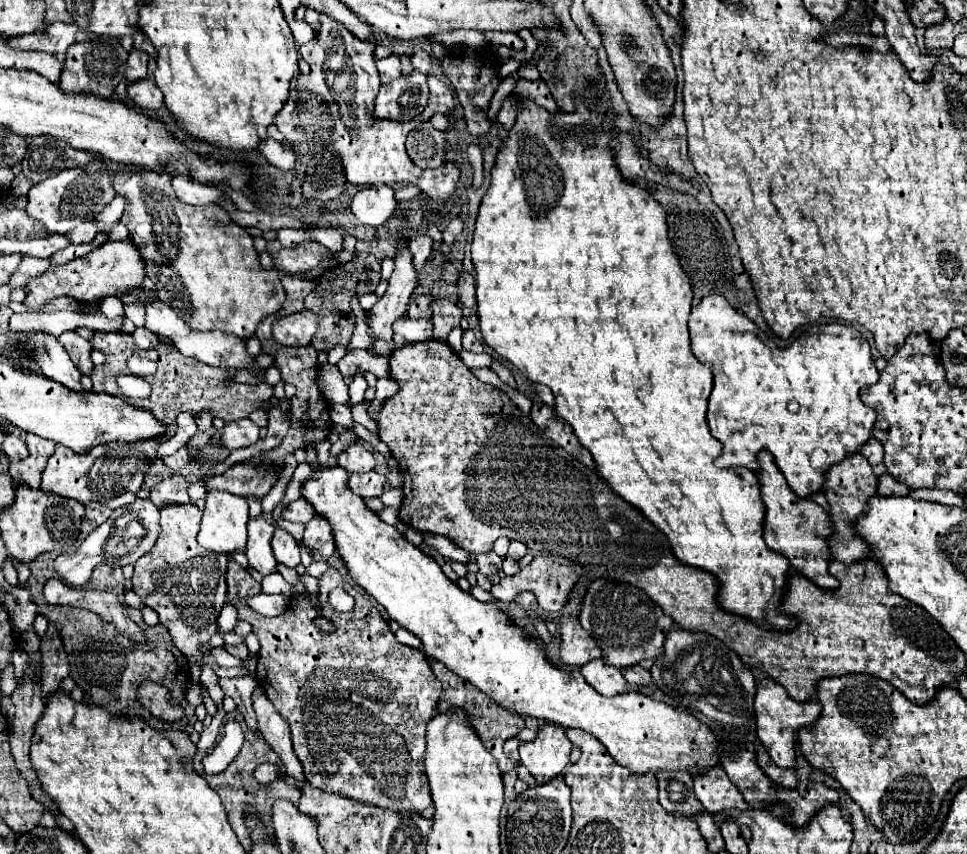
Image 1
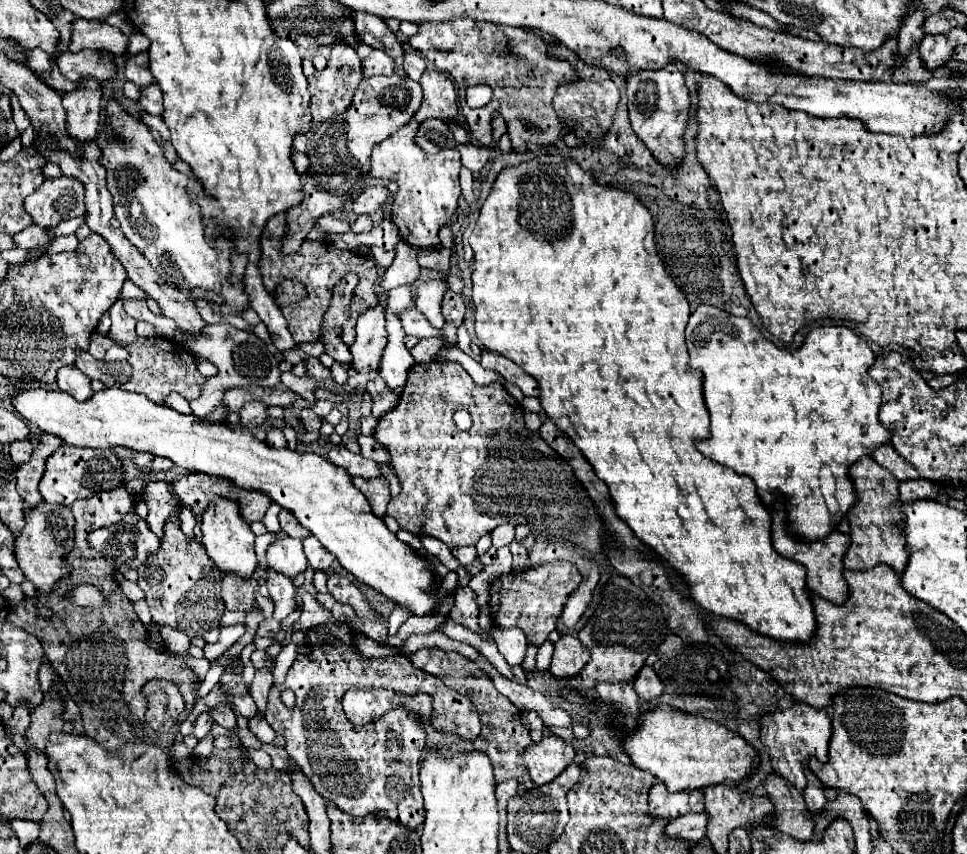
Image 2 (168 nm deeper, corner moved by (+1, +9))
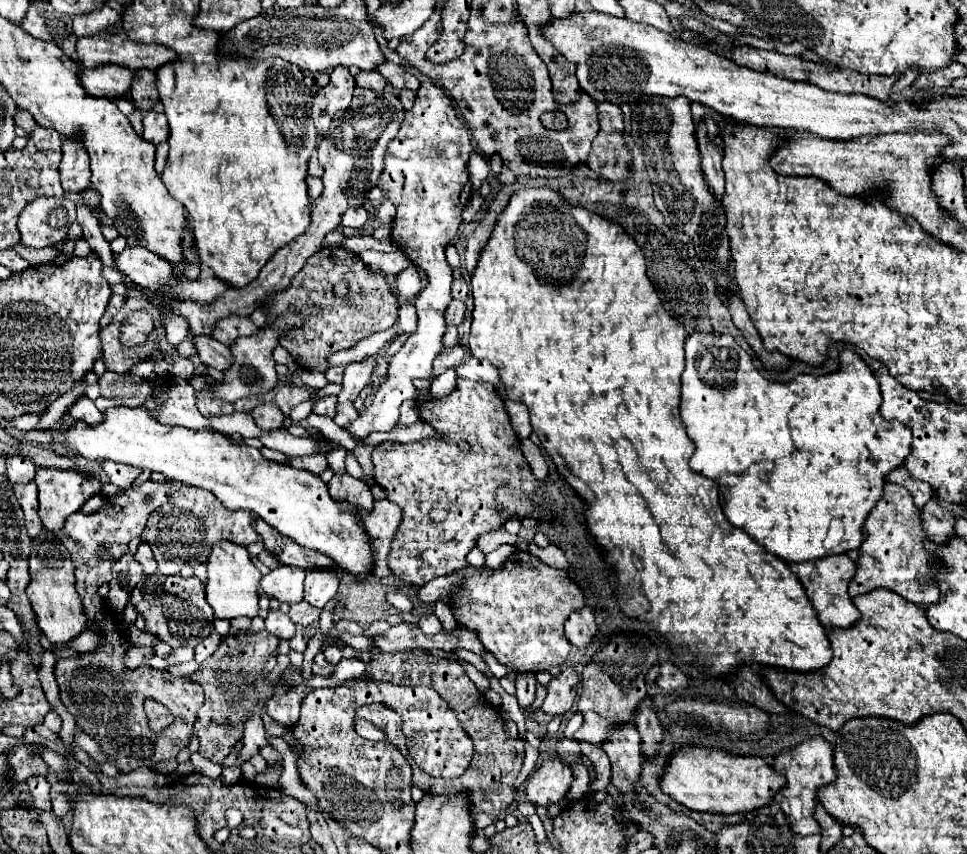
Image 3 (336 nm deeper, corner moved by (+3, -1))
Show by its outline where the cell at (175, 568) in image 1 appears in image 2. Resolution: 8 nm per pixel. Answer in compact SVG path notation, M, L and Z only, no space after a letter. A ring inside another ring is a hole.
M170 518L164 526L164 540L160 550L138 568L138 586L146 592L146 602L156 624L168 624L186 632L190 638L206 634L212 628L220 628L224 614L224 600L220 598L222 574L210 564L206 550L192 542L186 542L184 532L176 518Z

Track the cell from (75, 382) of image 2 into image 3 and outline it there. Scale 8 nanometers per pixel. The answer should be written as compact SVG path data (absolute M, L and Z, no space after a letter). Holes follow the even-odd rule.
M80 396L70 408L68 408L68 414L74 418L74 420L84 420L88 424L98 424L102 422L102 412L94 406L94 402L86 396Z

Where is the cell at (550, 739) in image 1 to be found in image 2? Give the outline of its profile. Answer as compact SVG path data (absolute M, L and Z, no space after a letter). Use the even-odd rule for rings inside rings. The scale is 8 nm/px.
M546 736L540 742L532 744L532 748L526 748L524 762L534 784L544 786L560 776L562 770L566 770L566 766L574 762L574 756L574 748L562 738Z

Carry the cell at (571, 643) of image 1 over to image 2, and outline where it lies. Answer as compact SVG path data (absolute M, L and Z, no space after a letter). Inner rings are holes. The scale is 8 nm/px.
M564 634L554 644L554 658L550 664L550 674L554 678L574 678L590 660L590 652L582 648L580 640L572 634Z

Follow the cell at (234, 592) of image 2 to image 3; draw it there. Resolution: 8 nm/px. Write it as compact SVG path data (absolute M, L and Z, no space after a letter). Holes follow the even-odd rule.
M266 630L256 633L254 635L244 634L244 632L238 632L236 636L226 636L220 644L220 648L210 656L206 658L202 664L200 664L200 670L194 672L190 678L194 682L200 682L200 686L204 688L204 704L202 708L198 710L198 720L194 724L194 732L200 740L200 754L208 760L212 760L214 764L222 764L222 760L230 754L230 748L234 746L236 740L242 738L242 728L244 728L244 720L246 716L252 716L252 714L262 714L262 710L254 704L254 702L264 702L264 694L270 698L272 696L272 688L268 686L268 690L264 692L264 676L262 672L266 670L266 662L268 658L276 657L276 646L279 645L279 639L271 635Z

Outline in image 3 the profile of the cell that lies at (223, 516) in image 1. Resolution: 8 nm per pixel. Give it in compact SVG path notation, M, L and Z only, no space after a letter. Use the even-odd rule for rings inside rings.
M228 540L216 542L208 556L206 568L208 568L206 600L214 608L216 618L234 620L238 616L254 618L258 614L258 584L262 574L254 568L246 546L236 546L234 542Z

